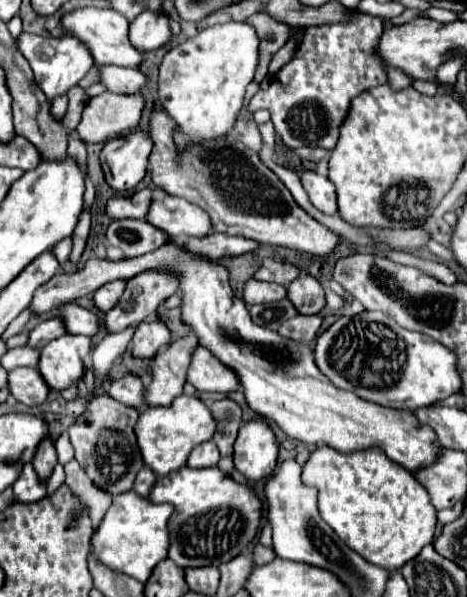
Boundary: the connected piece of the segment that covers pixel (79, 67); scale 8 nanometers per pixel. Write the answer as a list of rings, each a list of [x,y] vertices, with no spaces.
[[[22,32],[18,36],[18,48],[26,56],[26,60],[30,62],[30,66],[34,70],[36,84],[46,94],[48,102],[52,102],[56,96],[68,94],[68,90],[74,88],[86,76],[86,72],[90,70],[90,66],[94,64],[94,60],[92,60],[90,52],[86,50],[86,46],[78,38],[74,38],[74,36],[42,38],[38,34]]]

